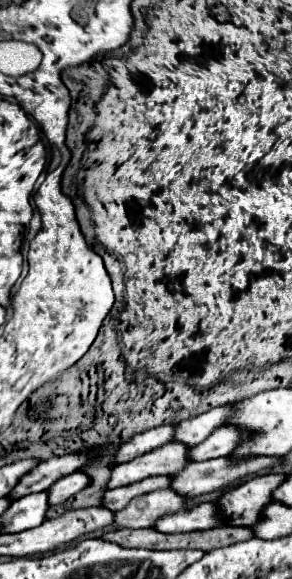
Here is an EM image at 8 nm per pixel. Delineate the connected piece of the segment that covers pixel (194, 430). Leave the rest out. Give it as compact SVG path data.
M226 403L226 405L210 409L208 413L198 415L194 419L182 421L182 427L178 427L178 439L176 441L186 443L188 447L202 443L212 431L216 431L218 427L224 427L222 423L226 423L234 415L234 411L236 411L234 403Z

